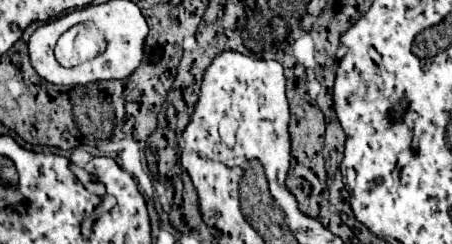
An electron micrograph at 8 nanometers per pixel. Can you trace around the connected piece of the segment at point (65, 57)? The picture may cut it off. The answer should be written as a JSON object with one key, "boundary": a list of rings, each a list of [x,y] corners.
{"boundary":[[[75,25],[69,31],[65,31],[57,41],[55,57],[63,67],[75,67],[77,63],[81,63],[79,55],[77,55],[77,47],[75,47],[75,39],[77,39],[79,31],[81,31],[81,25]]]}

